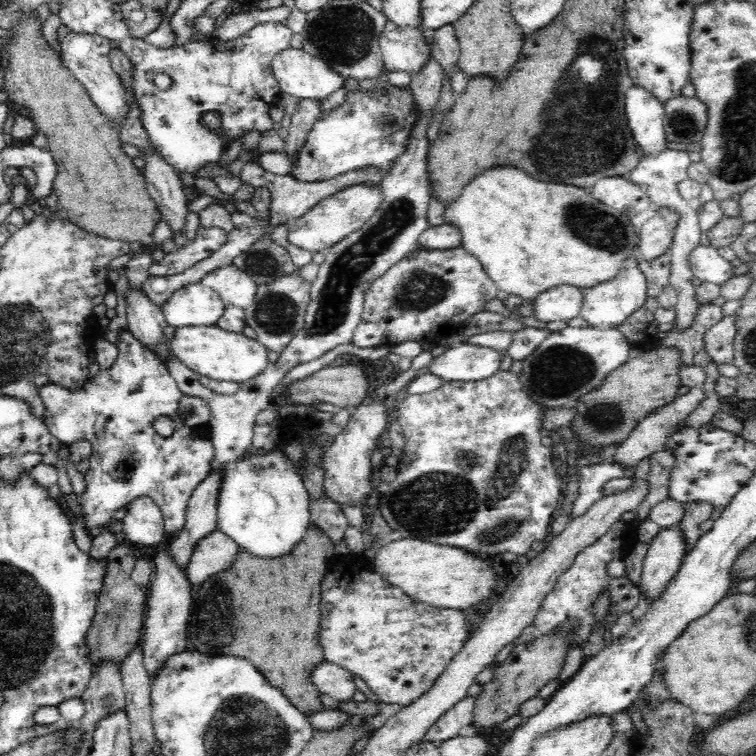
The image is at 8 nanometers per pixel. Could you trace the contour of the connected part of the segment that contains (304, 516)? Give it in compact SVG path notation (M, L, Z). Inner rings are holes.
M262 448L250 458L241 457L226 463L227 469L221 476L217 528L238 543L239 547L264 559L287 555L295 544L302 540L311 524L310 496L304 487L302 476L298 475L298 471L292 467L291 461L286 459L285 452L279 448Z

